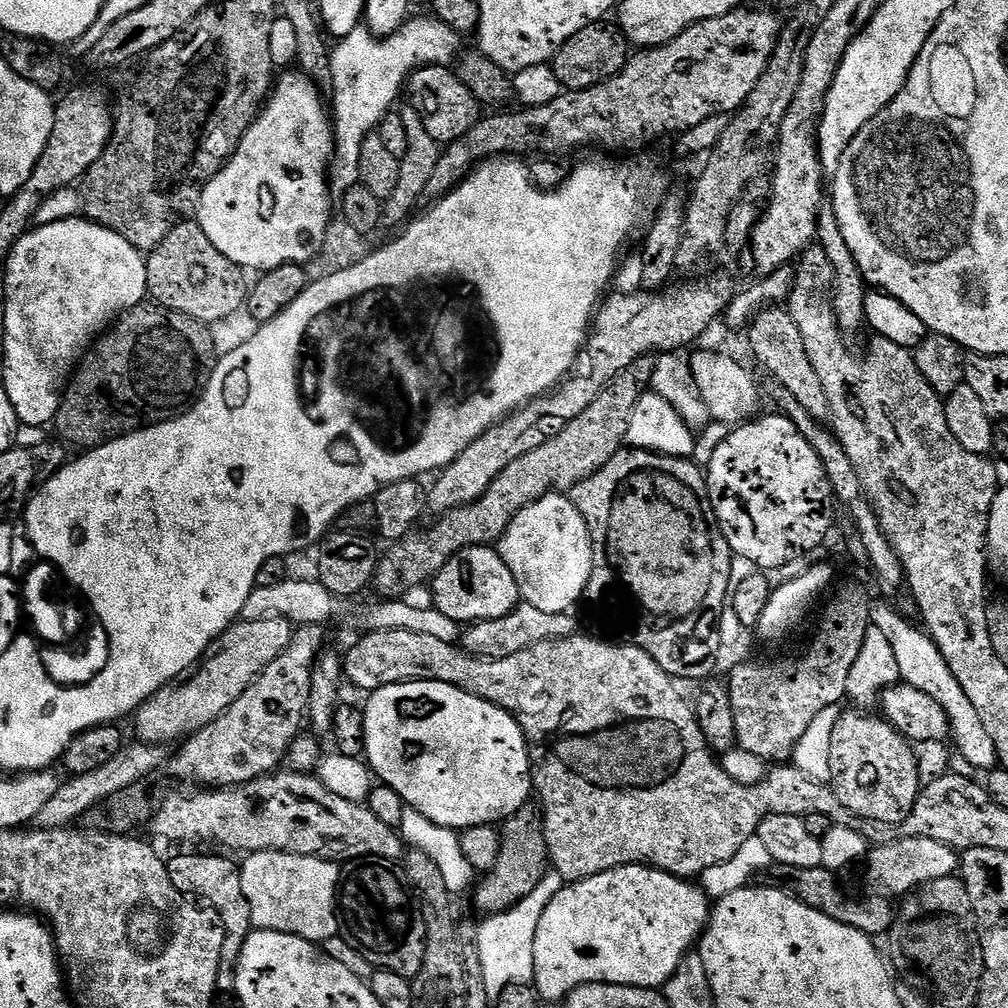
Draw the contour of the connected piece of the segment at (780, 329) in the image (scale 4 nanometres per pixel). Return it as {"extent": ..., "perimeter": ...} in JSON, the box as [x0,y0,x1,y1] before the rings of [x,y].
{"extent":[746,306,832,422],"perimeter":[[[769,306],[752,318],[746,329],[748,344],[752,347],[752,356],[765,368],[767,375],[776,380],[798,398],[799,405],[810,414],[810,418],[819,422],[831,421],[832,411],[826,393],[822,391],[822,381],[806,355],[806,345],[802,343],[802,334],[794,326],[787,307]]]}

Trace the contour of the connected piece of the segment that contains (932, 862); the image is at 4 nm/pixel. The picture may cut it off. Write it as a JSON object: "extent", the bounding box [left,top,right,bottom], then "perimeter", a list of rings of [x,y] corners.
{"extent":[865,837,959,896],"perimeter":[[[899,837],[888,844],[875,845],[866,857],[865,866],[869,882],[882,888],[885,895],[904,896],[930,881],[955,875],[959,871],[959,855],[934,839]]]}

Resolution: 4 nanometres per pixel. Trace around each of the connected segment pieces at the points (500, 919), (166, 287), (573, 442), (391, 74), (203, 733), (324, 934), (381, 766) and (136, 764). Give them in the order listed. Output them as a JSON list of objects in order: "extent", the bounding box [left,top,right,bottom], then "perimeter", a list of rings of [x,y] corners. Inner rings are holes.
[{"extent":[474,870,566,998],"perimeter":[[[549,870],[526,898],[517,900],[505,912],[498,912],[487,917],[488,920],[476,932],[474,947],[482,962],[483,981],[486,992],[491,998],[498,997],[502,990],[515,984],[531,985],[534,980],[534,934],[538,934],[538,922],[542,922],[542,910],[566,887],[563,880],[554,870]]]},{"extent":[147,218,250,326],"perimeter":[[[189,218],[183,224],[174,226],[174,230],[170,230],[170,234],[166,234],[166,238],[162,238],[162,242],[157,248],[152,249],[147,257],[147,262],[148,296],[164,308],[174,310],[178,314],[186,314],[205,326],[213,326],[212,324],[218,323],[219,320],[230,319],[239,308],[241,311],[245,307],[250,287],[249,281],[244,281],[245,269],[236,265],[230,258],[226,258],[210,242],[195,219]]]},{"extent":[374,375,642,597],"perimeter":[[[625,375],[605,388],[602,395],[594,398],[594,402],[590,402],[590,406],[578,414],[578,418],[567,421],[557,436],[549,435],[542,446],[510,462],[510,466],[498,474],[481,500],[443,513],[437,519],[440,521],[425,532],[414,530],[404,539],[395,541],[389,547],[392,549],[385,556],[383,553],[379,557],[376,566],[374,588],[381,592],[381,597],[407,597],[411,588],[419,584],[427,585],[454,554],[467,548],[495,545],[513,518],[526,506],[538,502],[543,496],[571,493],[578,482],[602,470],[602,466],[610,462],[614,453],[621,451],[626,438],[626,426],[630,426],[630,414],[634,414],[634,406],[642,395],[640,380],[632,375]]]},{"extent":[330,18,460,198],"perimeter":[[[412,18],[392,36],[383,38],[361,26],[335,41],[330,62],[330,88],[333,90],[330,116],[335,131],[335,153],[330,165],[330,192],[333,197],[341,198],[360,183],[358,158],[362,158],[362,142],[375,133],[384,117],[393,111],[392,103],[399,98],[400,92],[402,96],[406,84],[404,75],[411,77],[411,72],[423,64],[451,65],[457,59],[456,51],[460,48],[457,29],[450,24],[436,23]]]},{"extent":[166,624,326,790],"perimeter":[[[323,624],[299,625],[293,631],[290,646],[286,646],[286,650],[278,654],[278,658],[274,658],[274,662],[270,662],[266,670],[262,670],[260,677],[244,691],[242,698],[238,698],[238,702],[234,702],[228,712],[223,712],[218,719],[210,722],[210,726],[198,730],[179,745],[181,748],[174,752],[166,764],[166,771],[168,770],[176,782],[183,782],[188,786],[203,786],[208,790],[233,788],[236,784],[245,784],[260,776],[269,775],[285,763],[288,748],[301,735],[306,724],[311,672],[320,652],[326,647],[324,631],[326,628]]]},{"extent":[239,851,342,944],"perimeter":[[[258,851],[243,860],[239,867],[242,892],[250,905],[255,929],[290,933],[315,944],[339,935],[338,891],[342,870],[335,861],[284,851]]]},{"extent":[363,682,534,830],"perimeter":[[[406,682],[405,684],[391,684],[385,688],[380,688],[377,692],[371,693],[367,697],[368,705],[363,705],[364,716],[364,753],[366,763],[372,769],[375,779],[381,784],[390,786],[398,790],[398,794],[403,798],[405,805],[411,811],[418,811],[432,823],[440,827],[455,830],[465,830],[472,827],[499,825],[505,820],[509,820],[515,812],[529,803],[534,792],[534,776],[532,763],[528,761],[528,743],[524,737],[524,732],[518,726],[518,722],[506,710],[478,698],[474,694],[466,694],[466,690],[458,690],[458,686],[450,686],[446,682]]]},{"extent":[34,742,170,828],"perimeter":[[[139,742],[125,743],[124,747],[106,762],[99,770],[94,770],[91,774],[82,774],[65,779],[60,785],[60,789],[38,810],[34,821],[35,827],[38,828],[67,828],[75,825],[79,816],[87,814],[91,808],[96,808],[100,803],[111,801],[112,797],[120,795],[127,788],[133,788],[139,785],[139,780],[150,775],[151,772],[160,769],[169,759],[170,752],[167,747],[158,744],[141,744]],[[104,800],[104,801],[103,801]]]}]

